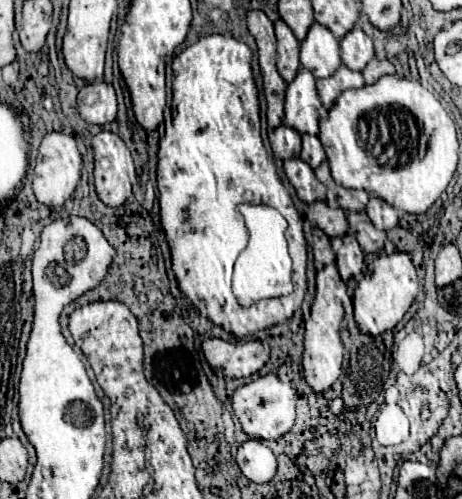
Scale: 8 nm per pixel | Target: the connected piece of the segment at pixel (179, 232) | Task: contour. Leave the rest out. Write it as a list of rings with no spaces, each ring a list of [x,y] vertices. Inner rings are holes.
[[[211,34],[211,36],[203,36],[199,38],[195,44],[187,46],[185,50],[181,50],[175,60],[173,60],[173,129],[164,127],[164,123],[161,123],[157,130],[159,132],[161,142],[159,142],[159,164],[157,164],[157,186],[159,186],[159,206],[161,206],[161,224],[163,224],[163,230],[165,230],[165,238],[169,242],[169,248],[171,248],[171,258],[173,258],[173,272],[175,272],[175,278],[179,282],[179,288],[181,292],[193,302],[193,306],[203,314],[207,316],[211,322],[223,326],[227,332],[235,334],[235,336],[247,336],[247,334],[255,334],[257,330],[263,330],[263,328],[269,328],[269,326],[275,326],[283,320],[287,320],[303,302],[303,296],[307,292],[307,278],[305,278],[305,266],[307,266],[307,242],[303,238],[303,230],[301,230],[301,216],[299,212],[295,210],[293,202],[291,202],[291,196],[289,192],[283,188],[279,176],[277,176],[277,170],[275,170],[275,164],[273,164],[273,158],[265,150],[263,146],[263,140],[261,140],[261,132],[259,132],[259,94],[257,94],[257,86],[255,86],[255,78],[253,78],[253,70],[251,70],[251,48],[247,44],[243,44],[241,40],[235,40],[233,36],[223,36],[223,34]],[[241,204],[257,204],[257,206],[271,206],[275,208],[277,212],[281,212],[281,216],[289,222],[289,228],[285,232],[285,238],[287,238],[287,244],[289,244],[289,254],[291,254],[291,260],[293,260],[293,292],[289,296],[279,296],[279,298],[273,298],[273,300],[259,300],[257,304],[249,306],[249,308],[241,308],[241,304],[237,304],[237,298],[233,296],[233,290],[231,290],[231,274],[233,274],[234,264],[241,254],[241,250],[245,249],[249,239],[249,231],[245,226],[245,218],[241,212],[235,212],[237,206]],[[281,298],[289,298],[289,304],[285,304],[285,308],[281,310]]]

